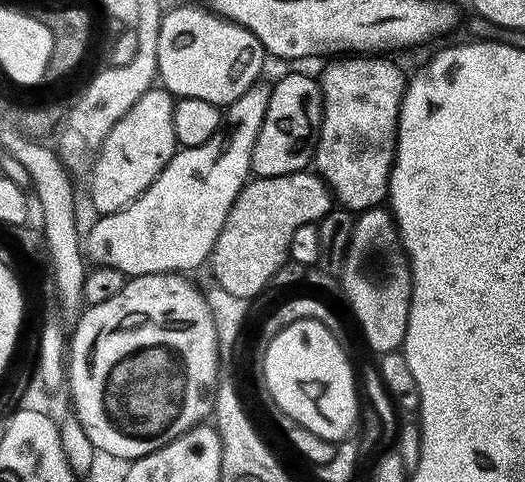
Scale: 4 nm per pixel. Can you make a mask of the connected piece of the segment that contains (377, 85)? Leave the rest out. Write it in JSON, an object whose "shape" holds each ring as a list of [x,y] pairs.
{"shape":[[[344,56],[341,62],[332,62],[324,70],[324,75],[319,75],[320,92],[324,96],[324,115],[320,125],[320,135],[314,144],[314,170],[324,179],[329,190],[332,191],[335,201],[343,209],[353,212],[363,212],[379,207],[388,197],[388,177],[392,171],[392,161],[396,159],[396,130],[400,119],[400,105],[404,99],[404,87],[406,85],[406,74],[403,74],[388,56]]]}

